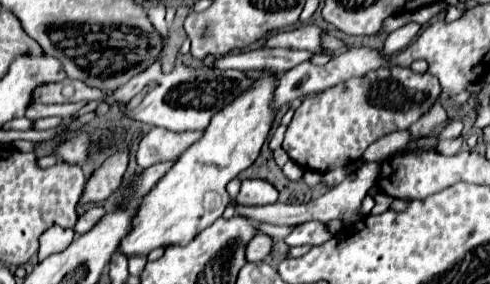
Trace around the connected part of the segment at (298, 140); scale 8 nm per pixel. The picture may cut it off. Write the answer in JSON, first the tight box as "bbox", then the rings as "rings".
{"bbox":[283,67,441,173],"rings":[[[381,67],[375,71],[369,71],[363,77],[349,79],[347,83],[335,85],[331,89],[325,89],[321,93],[309,95],[303,99],[303,105],[295,111],[287,131],[285,131],[285,141],[283,149],[295,161],[299,167],[309,169],[309,171],[319,171],[325,173],[331,167],[343,167],[353,161],[359,161],[363,151],[381,139],[387,133],[409,129],[411,123],[415,123],[439,97],[441,85],[437,83],[437,77],[431,73],[413,73],[409,67]]]}

